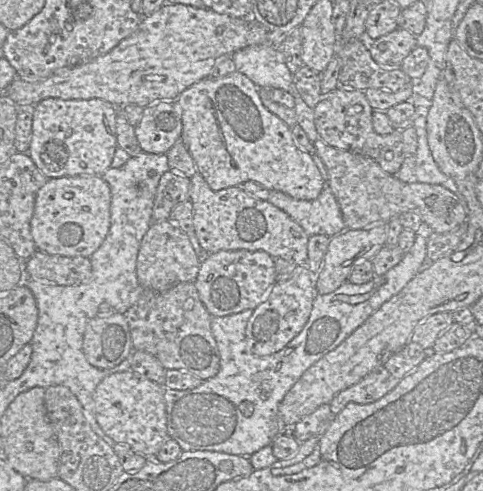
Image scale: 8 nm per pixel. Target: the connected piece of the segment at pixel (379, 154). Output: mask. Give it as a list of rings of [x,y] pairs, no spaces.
[[[338,87],[325,95],[321,95],[321,100],[313,110],[316,130],[326,144],[368,156],[390,175],[394,175],[401,168],[407,156],[401,131],[394,130],[386,135],[379,135],[375,132],[372,123],[374,110],[370,106],[364,91]]]

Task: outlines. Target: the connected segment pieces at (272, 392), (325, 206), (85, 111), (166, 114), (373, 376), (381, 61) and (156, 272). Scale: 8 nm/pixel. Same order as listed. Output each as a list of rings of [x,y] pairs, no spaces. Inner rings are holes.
[[[422,223],[416,231],[415,242],[411,249],[404,254],[397,265],[386,273],[374,275],[365,284],[353,284],[346,281],[332,293],[316,294],[311,314],[301,332],[283,349],[271,355],[255,356],[248,348],[246,326],[253,314],[253,309],[226,316],[212,316],[210,327],[220,354],[220,369],[214,377],[203,380],[193,389],[177,390],[164,386],[168,438],[177,441],[182,451],[208,450],[247,456],[254,470],[269,467],[278,461],[273,454],[271,443],[276,436],[286,431],[278,412],[279,404],[286,393],[310,366],[335,349],[383,303],[399,293],[421,271],[426,258],[427,238],[432,232],[430,226]]]
[[[327,183],[314,200],[298,200],[272,190],[267,199],[287,213],[308,236],[323,234],[333,237],[346,229],[339,205]]]
[[[46,98],[35,105],[28,154],[48,179],[102,175],[111,167],[118,147],[117,113],[118,108],[103,99]]]
[[[177,100],[159,101],[144,108],[135,134],[146,153],[166,154],[182,135],[182,108]]]
[[[408,342],[379,368],[358,383],[339,392],[330,402],[333,415],[340,413],[350,402],[369,404],[393,390],[399,382],[415,370],[426,357],[435,353],[415,342]]]
[[[397,28],[377,39],[363,38],[373,60],[384,68],[401,68],[403,60],[417,46],[416,36]]]
[[[169,219],[153,222],[145,233],[137,257],[137,278],[145,290],[162,292],[177,283],[195,281],[201,260],[188,235]]]

